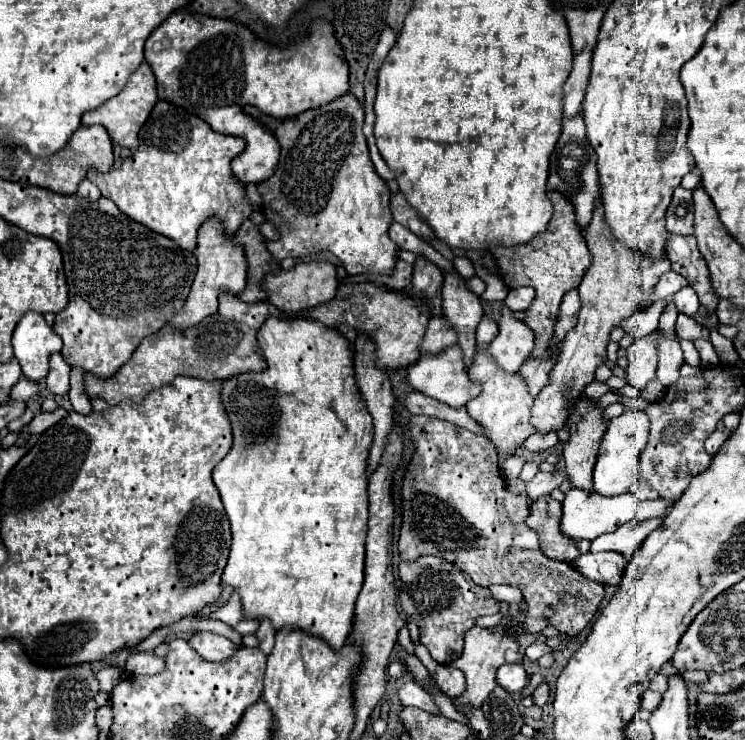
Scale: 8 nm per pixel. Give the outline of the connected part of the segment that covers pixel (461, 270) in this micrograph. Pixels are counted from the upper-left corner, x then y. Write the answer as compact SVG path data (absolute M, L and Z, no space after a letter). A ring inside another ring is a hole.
M455 257L453 265L458 273L465 279L476 276L475 267L467 257Z

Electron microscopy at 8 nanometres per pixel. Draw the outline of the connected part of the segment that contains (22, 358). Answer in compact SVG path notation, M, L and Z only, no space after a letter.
M25 313L13 333L15 359L23 375L39 381L49 373L49 355L61 349L61 337L47 325L41 313Z

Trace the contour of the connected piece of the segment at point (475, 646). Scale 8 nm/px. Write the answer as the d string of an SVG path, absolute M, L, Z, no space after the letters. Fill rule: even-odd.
M513 625L509 629L505 629L505 633L497 633L495 629L483 629L483 627L471 627L465 633L465 649L463 655L447 665L461 669L465 673L467 679L467 689L461 695L463 705L473 705L473 707L481 707L481 703L489 697L489 693L497 687L495 681L495 673L503 663L521 663L523 655L519 653L519 641L517 641L519 633L513 629Z

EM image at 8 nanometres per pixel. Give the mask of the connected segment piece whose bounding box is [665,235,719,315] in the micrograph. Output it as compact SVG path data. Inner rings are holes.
M669 235L667 239L667 257L673 265L673 271L683 275L689 285L699 295L699 303L707 315L717 311L719 297L713 293L713 285L709 281L709 269L703 255L697 249L697 241L693 235Z

